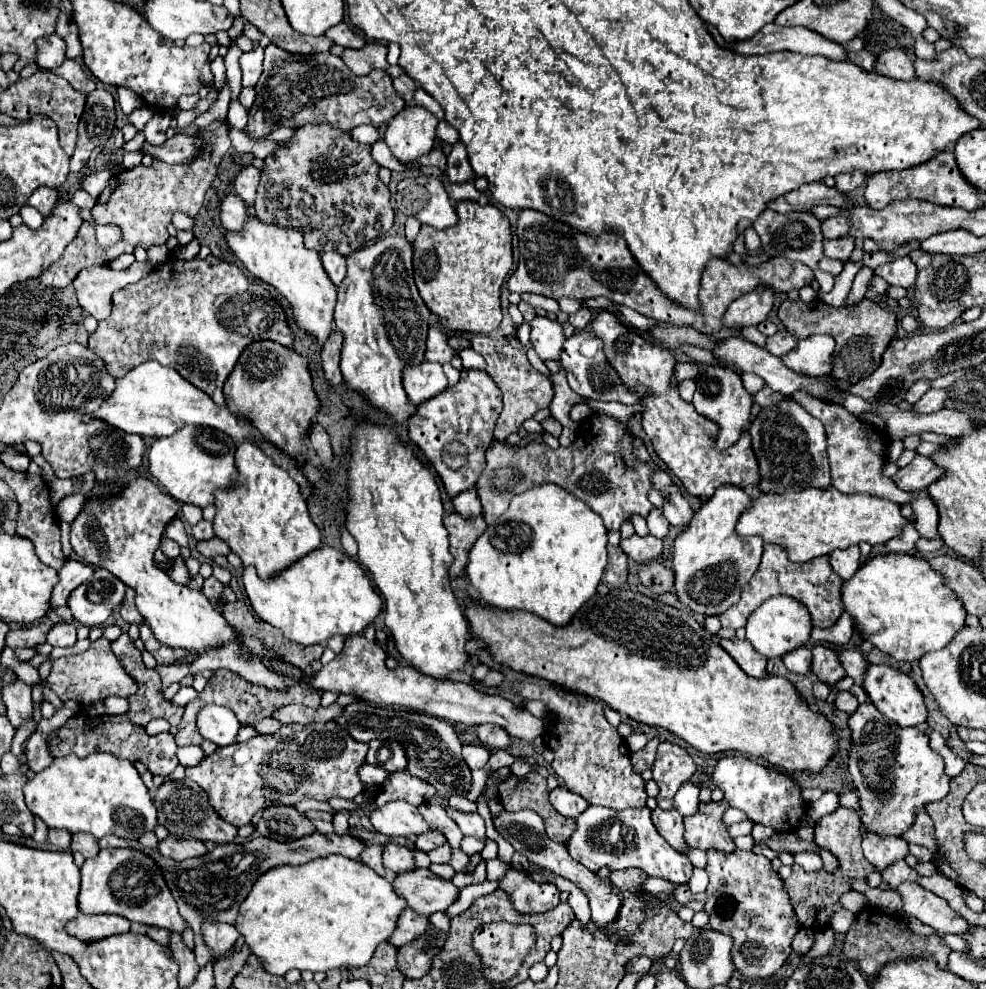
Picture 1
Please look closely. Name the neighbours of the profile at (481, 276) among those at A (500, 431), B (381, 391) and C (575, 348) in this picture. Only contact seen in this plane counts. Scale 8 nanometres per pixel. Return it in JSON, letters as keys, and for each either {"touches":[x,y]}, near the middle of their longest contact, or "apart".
{"A":{"touches":[483,334]},"B":{"touches":[415,282]},"C":"apart"}

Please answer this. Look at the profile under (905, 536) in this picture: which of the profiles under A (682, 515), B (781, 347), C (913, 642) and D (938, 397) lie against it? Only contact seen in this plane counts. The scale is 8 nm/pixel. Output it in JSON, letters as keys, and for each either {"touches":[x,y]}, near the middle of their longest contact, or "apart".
{"A":"apart","B":"apart","C":{"touches":[900,552]},"D":"apart"}

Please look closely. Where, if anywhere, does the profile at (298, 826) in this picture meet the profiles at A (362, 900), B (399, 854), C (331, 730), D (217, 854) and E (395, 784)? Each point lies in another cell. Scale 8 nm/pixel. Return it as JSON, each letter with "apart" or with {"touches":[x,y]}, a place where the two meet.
{"A":"apart","B":"apart","C":{"touches":[282,805]},"D":{"touches":[285,841]},"E":"apart"}

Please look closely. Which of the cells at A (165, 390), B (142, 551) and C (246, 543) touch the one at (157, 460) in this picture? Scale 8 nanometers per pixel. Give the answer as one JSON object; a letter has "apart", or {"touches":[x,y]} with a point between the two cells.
{"A":{"touches":[200,425]},"B":{"touches":[169,494]},"C":{"touches":[235,476]}}

